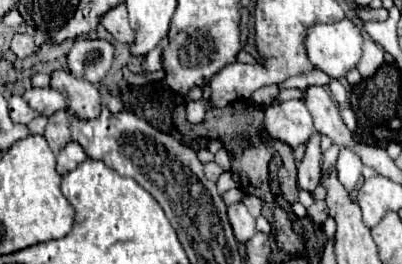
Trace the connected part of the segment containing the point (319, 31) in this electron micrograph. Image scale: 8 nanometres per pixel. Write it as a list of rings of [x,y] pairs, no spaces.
[[[344,18],[342,22],[334,22],[334,24],[312,26],[306,36],[306,50],[308,50],[310,62],[314,62],[314,66],[320,68],[322,72],[326,72],[330,78],[342,78],[342,76],[346,76],[348,70],[356,68],[356,64],[362,56],[362,44],[364,44],[362,26],[354,24],[348,18]]]

